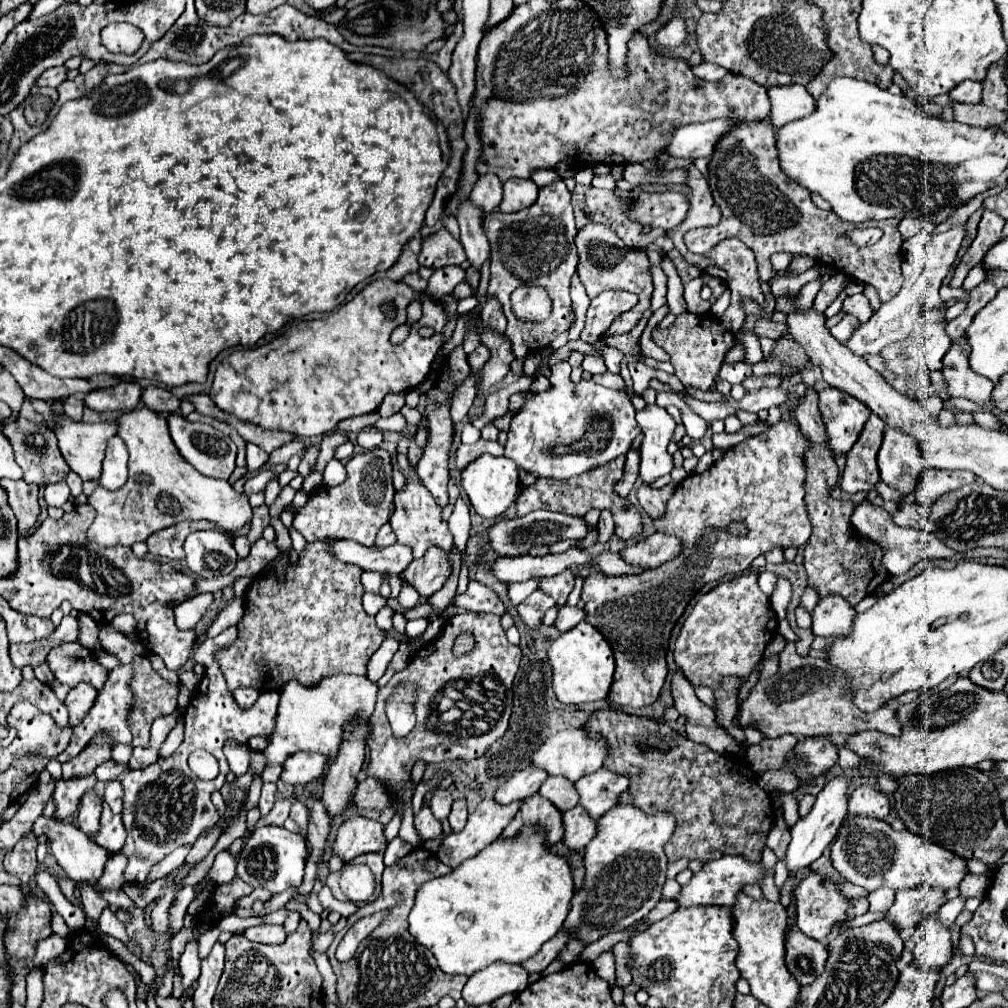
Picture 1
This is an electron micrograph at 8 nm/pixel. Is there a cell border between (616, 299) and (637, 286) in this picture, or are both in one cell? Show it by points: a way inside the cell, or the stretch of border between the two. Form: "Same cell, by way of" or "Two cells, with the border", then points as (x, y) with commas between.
Two cells, with the border (591, 299), (603, 291), (611, 289), (630, 291), (633, 295), (638, 296), (639, 302), (629, 312), (622, 314), (608, 328), (604, 335)

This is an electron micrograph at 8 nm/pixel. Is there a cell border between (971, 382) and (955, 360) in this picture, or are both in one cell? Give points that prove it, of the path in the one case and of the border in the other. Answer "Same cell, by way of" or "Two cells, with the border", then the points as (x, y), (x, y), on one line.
Same cell, by way of (962, 372)

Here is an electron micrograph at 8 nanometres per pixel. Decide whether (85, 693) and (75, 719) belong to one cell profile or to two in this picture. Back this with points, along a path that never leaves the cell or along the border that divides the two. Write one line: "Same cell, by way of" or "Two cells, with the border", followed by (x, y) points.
Same cell, by way of (80, 706)

